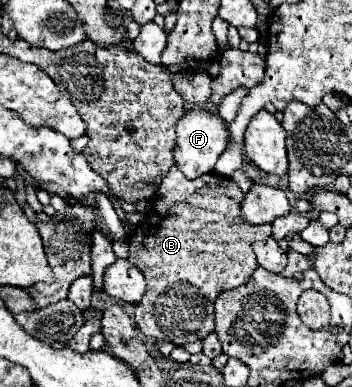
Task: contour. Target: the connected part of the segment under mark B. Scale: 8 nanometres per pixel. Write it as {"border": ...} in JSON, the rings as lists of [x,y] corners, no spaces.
{"border":[[[170,167],[156,195],[150,199],[150,213],[146,221],[132,229],[130,241],[130,261],[146,277],[146,293],[136,305],[136,325],[138,329],[156,339],[170,341],[174,345],[186,345],[204,339],[214,331],[214,301],[222,291],[236,289],[248,283],[248,277],[258,267],[252,253],[252,243],[258,239],[268,239],[272,225],[250,225],[240,217],[240,201],[244,193],[240,187],[226,177],[206,173],[194,181],[188,181],[180,169]]]}

